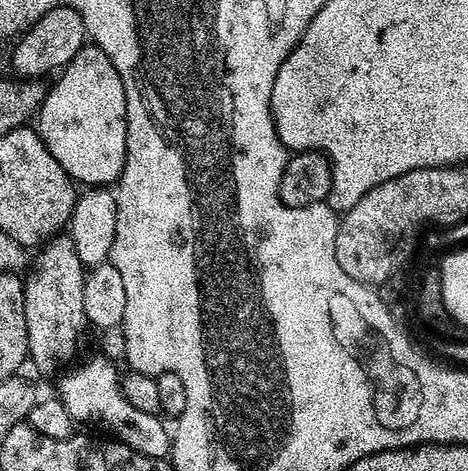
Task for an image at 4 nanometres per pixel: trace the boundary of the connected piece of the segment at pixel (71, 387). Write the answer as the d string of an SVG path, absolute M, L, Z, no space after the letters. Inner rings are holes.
M92 356L81 368L76 368L73 372L65 371L64 377L60 380L60 392L58 398L70 410L73 421L100 420L104 424L132 424L132 428L140 436L148 439L147 447L167 449L170 444L169 429L164 429L164 424L159 419L159 415L143 412L130 402L126 402L124 391L120 388L121 377L116 376L116 368L104 356Z

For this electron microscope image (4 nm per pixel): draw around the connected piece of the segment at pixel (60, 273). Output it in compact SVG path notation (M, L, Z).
M57 234L45 240L43 244L39 245L36 254L36 261L32 264L32 273L28 277L25 275L22 280L25 334L28 337L28 356L36 363L37 370L52 372L55 368L63 369L65 367L63 364L67 360L75 358L76 351L80 348L80 339L84 336L84 328L89 327L83 305L86 264L80 260L73 237L68 234Z

